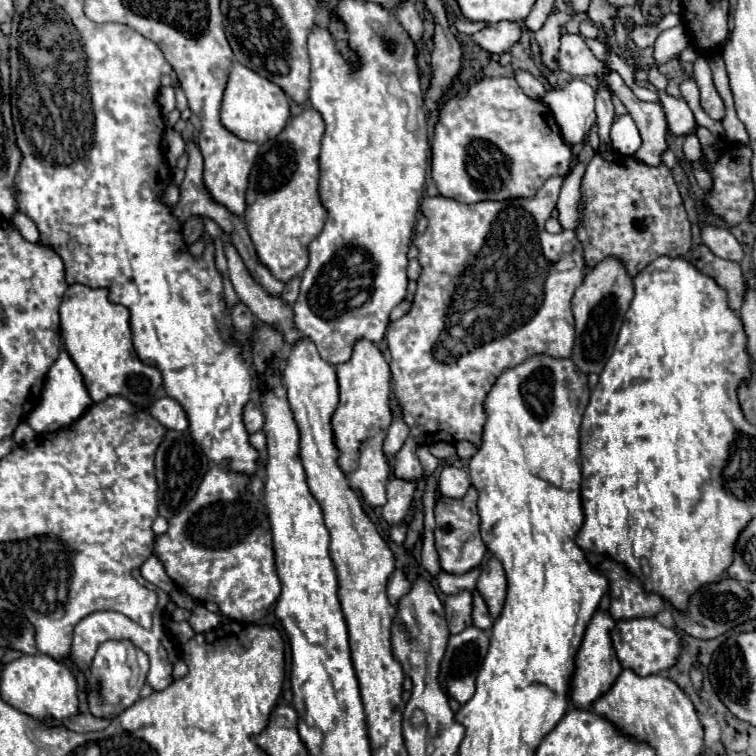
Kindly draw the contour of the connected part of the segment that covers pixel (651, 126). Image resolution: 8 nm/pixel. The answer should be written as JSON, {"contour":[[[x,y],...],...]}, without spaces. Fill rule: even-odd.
{"contour":[[[617,72],[607,74],[607,84],[611,92],[617,94],[617,98],[623,102],[623,106],[627,108],[627,112],[631,114],[631,118],[635,120],[641,132],[643,144],[637,150],[635,158],[649,166],[661,164],[661,152],[667,150],[667,142],[665,142],[667,120],[665,120],[663,106],[657,102],[641,102]]]}

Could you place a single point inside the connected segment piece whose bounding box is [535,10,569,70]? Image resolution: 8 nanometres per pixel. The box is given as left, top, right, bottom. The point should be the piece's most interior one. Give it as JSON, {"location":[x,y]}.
{"location":[548,37]}

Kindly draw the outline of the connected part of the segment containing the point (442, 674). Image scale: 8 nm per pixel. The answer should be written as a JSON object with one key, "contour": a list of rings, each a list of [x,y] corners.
{"contour":[[[475,626],[465,628],[447,642],[439,670],[439,684],[447,688],[459,704],[465,704],[475,692],[475,678],[489,648],[489,634]]]}

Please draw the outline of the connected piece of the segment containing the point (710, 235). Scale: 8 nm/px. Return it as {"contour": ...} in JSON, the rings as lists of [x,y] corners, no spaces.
{"contour":[[[705,224],[701,228],[701,240],[719,258],[735,260],[735,262],[739,262],[743,258],[741,244],[735,240],[735,236],[727,228],[719,228],[715,224]]]}

